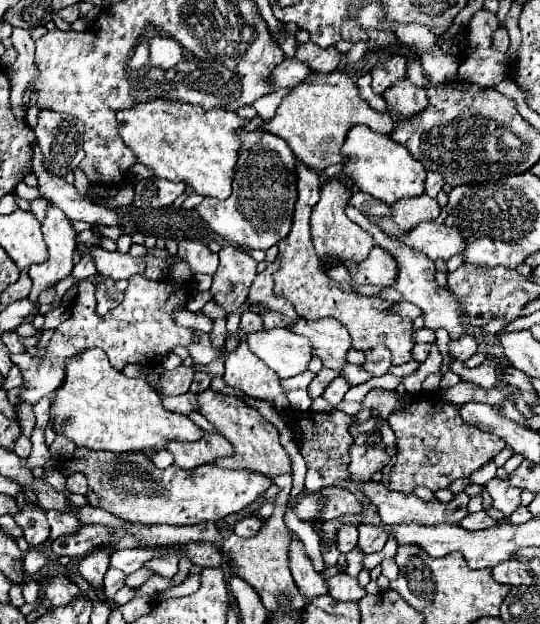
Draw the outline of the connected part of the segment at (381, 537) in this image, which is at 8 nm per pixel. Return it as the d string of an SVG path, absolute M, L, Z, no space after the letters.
M359 525L359 547L365 553L377 553L387 543L387 533L379 525Z

